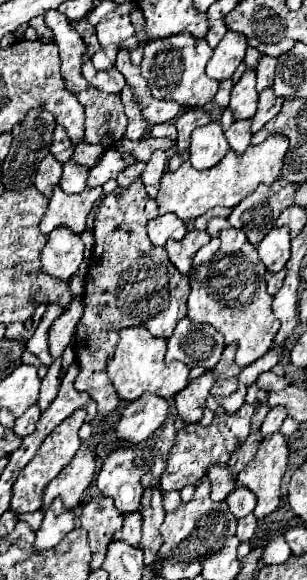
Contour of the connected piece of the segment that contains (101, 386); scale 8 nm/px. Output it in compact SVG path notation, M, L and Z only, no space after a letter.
M136 180L128 188L116 188L114 192L106 194L106 198L100 204L100 210L94 220L94 248L92 248L92 260L90 270L86 274L82 304L84 314L80 322L76 324L74 332L74 346L76 346L76 362L78 362L78 376L74 380L76 390L86 390L92 400L98 404L98 414L106 416L110 414L118 404L120 398L116 398L116 390L104 370L106 360L112 358L112 352L116 350L116 334L120 328L128 326L144 326L150 320L150 334L156 338L170 338L172 330L176 328L176 322L186 316L186 300L190 294L190 284L186 276L182 276L172 262L168 260L168 254L164 248L152 246L152 242L146 236L146 222L158 216L158 206L152 198L148 198L144 184Z

